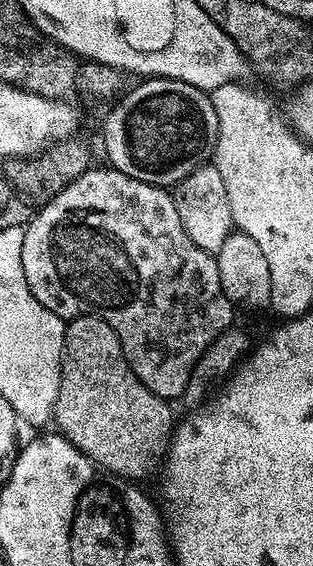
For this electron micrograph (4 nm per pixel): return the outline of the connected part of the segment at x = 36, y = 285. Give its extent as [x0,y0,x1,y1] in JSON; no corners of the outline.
[21,167,233,402]

